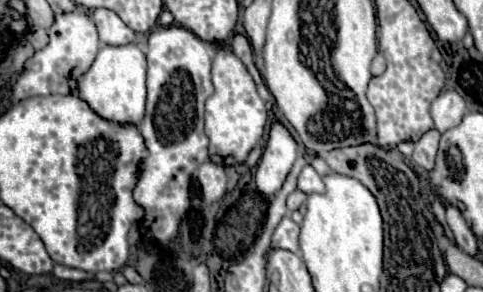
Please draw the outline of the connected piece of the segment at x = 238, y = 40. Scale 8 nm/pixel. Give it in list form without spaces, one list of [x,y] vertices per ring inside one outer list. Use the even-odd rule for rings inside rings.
[[[233,27],[233,33],[231,33],[234,34],[232,36],[231,49],[233,49],[235,55],[237,55],[241,61],[245,63],[255,83],[263,84],[261,74],[253,62],[253,51],[249,40],[246,37],[235,33],[234,28],[235,27]]]

